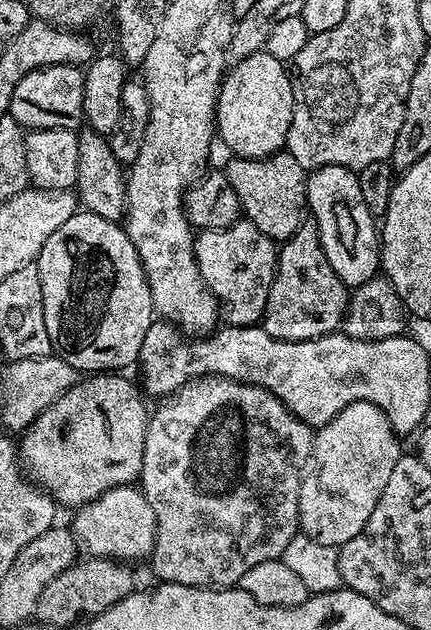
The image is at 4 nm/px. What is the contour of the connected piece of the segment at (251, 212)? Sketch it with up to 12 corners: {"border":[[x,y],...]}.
{"border":[[285,149],[230,160],[246,222],[293,237],[308,214],[307,176]]}

